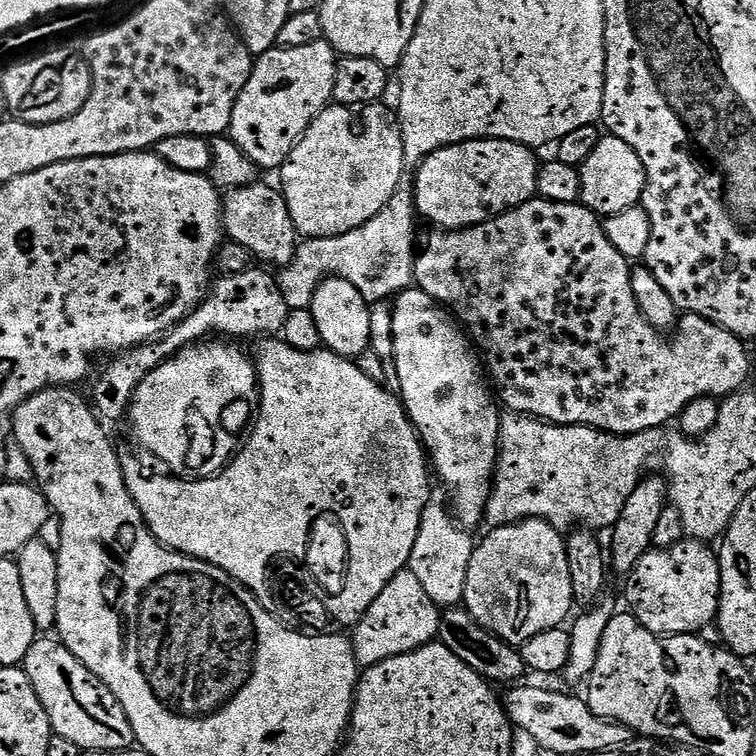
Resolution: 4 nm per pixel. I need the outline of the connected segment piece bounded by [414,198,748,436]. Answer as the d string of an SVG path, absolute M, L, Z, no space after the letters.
M533 198L526 201L522 206L512 208L509 212L504 212L501 216L495 216L492 220L487 220L481 224L476 224L472 228L458 228L455 230L432 230L428 236L428 241L424 245L422 243L418 248L418 255L415 257L415 283L426 294L430 294L430 298L434 298L436 303L443 306L463 327L466 329L467 335L474 341L475 347L482 353L483 363L486 365L487 375L490 377L491 383L497 389L498 400L501 405L509 412L519 412L521 416L534 416L538 420L545 421L554 425L562 424L587 424L589 428L599 428L600 431L611 434L612 436L633 436L639 432L646 430L654 430L655 428L664 428L665 426L677 419L680 411L683 410L690 402L694 402L694 398L702 398L703 396L714 396L723 398L731 396L733 392L739 392L745 387L744 384L748 380L748 352L745 341L740 340L734 334L730 334L726 330L722 330L722 326L718 326L714 322L710 322L701 316L681 315L678 320L678 327L671 333L672 344L667 340L665 333L661 329L656 328L650 322L646 322L646 318L642 314L642 310L638 310L638 302L634 298L634 290L630 286L630 278L632 277L632 268L630 262L622 254L618 254L618 250L614 250L614 246L610 246L610 238L606 238L604 233L604 225L601 217L593 212L590 208L585 208L583 203L577 202L574 204L563 204L562 202L550 202Z

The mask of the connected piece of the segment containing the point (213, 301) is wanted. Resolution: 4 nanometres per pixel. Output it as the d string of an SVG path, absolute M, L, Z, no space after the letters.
M250 266L244 272L224 274L211 285L203 304L196 309L190 323L208 332L225 332L225 337L256 336L276 338L283 333L289 309L279 290L277 277L260 266Z

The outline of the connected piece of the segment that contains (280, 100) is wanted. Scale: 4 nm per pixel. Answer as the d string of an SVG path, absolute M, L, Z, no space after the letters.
M325 39L293 48L277 46L258 57L249 81L236 99L230 129L230 139L255 162L257 169L279 170L310 122L333 103L337 63L338 54Z

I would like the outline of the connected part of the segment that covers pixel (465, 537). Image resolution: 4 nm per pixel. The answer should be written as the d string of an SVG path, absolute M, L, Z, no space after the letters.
M433 491L432 496L426 502L426 510L422 510L422 522L418 526L418 538L414 542L414 550L410 550L407 571L418 578L418 582L426 590L426 595L430 597L430 602L434 602L436 607L447 610L463 605L466 594L466 574L470 574L470 558L474 547L473 533L465 530L457 524L453 518L449 505L446 503L446 496L443 491Z

